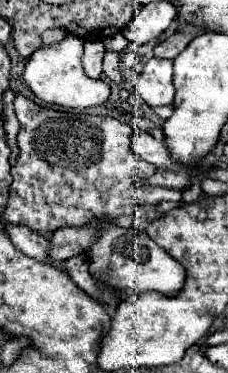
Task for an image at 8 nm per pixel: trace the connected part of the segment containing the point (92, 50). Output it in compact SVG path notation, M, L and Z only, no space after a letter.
M85 41L83 69L87 77L99 79L103 75L103 55L105 55L105 47L101 41Z

